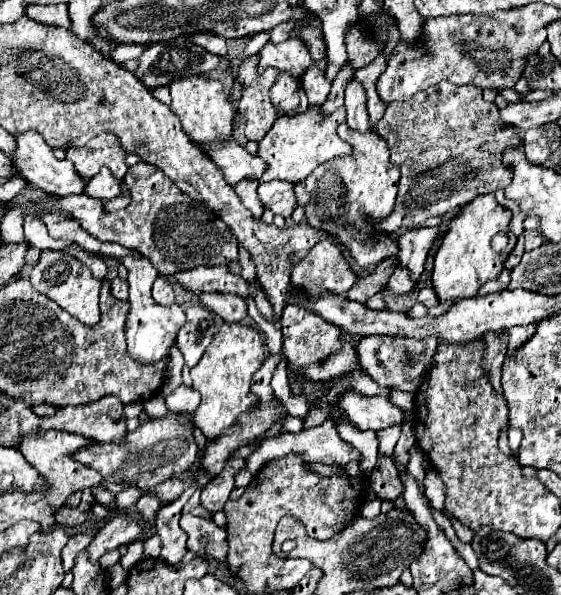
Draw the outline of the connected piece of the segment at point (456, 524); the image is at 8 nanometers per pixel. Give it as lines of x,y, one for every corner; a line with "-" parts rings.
447,514
449,518
451,518
451,522
453,522
453,528
455,528
455,534
457,534
457,538
461,540
461,542
465,542
465,544
469,544
471,542
471,538
473,538
473,532
467,528
467,526
463,526
459,520
455,520
451,514

